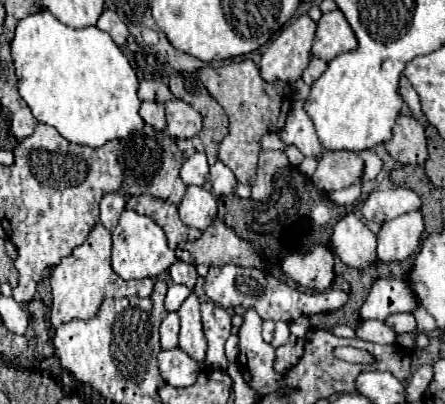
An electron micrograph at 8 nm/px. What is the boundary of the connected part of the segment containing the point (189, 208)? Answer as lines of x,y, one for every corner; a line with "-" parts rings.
189,186
183,202
179,204
179,216
183,224
205,230
217,216
217,200
203,186

